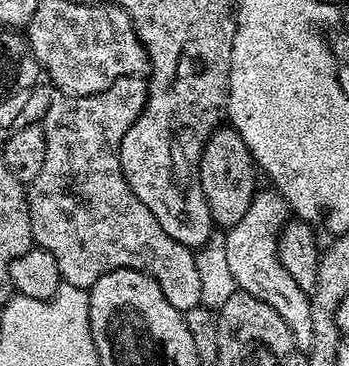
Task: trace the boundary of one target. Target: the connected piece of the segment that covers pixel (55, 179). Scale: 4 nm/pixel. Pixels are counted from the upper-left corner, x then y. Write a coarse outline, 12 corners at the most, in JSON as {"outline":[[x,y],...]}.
{"outline":[[145,77],[51,97],[34,246],[65,285],[144,272],[202,305],[195,251],[118,159]]}

